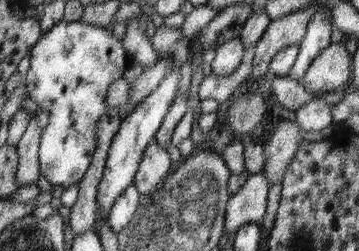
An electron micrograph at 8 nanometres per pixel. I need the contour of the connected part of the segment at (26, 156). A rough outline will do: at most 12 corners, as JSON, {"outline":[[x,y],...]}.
{"outline":[[41,109],[16,145],[19,188],[40,178],[39,146],[43,129],[36,122]]}

